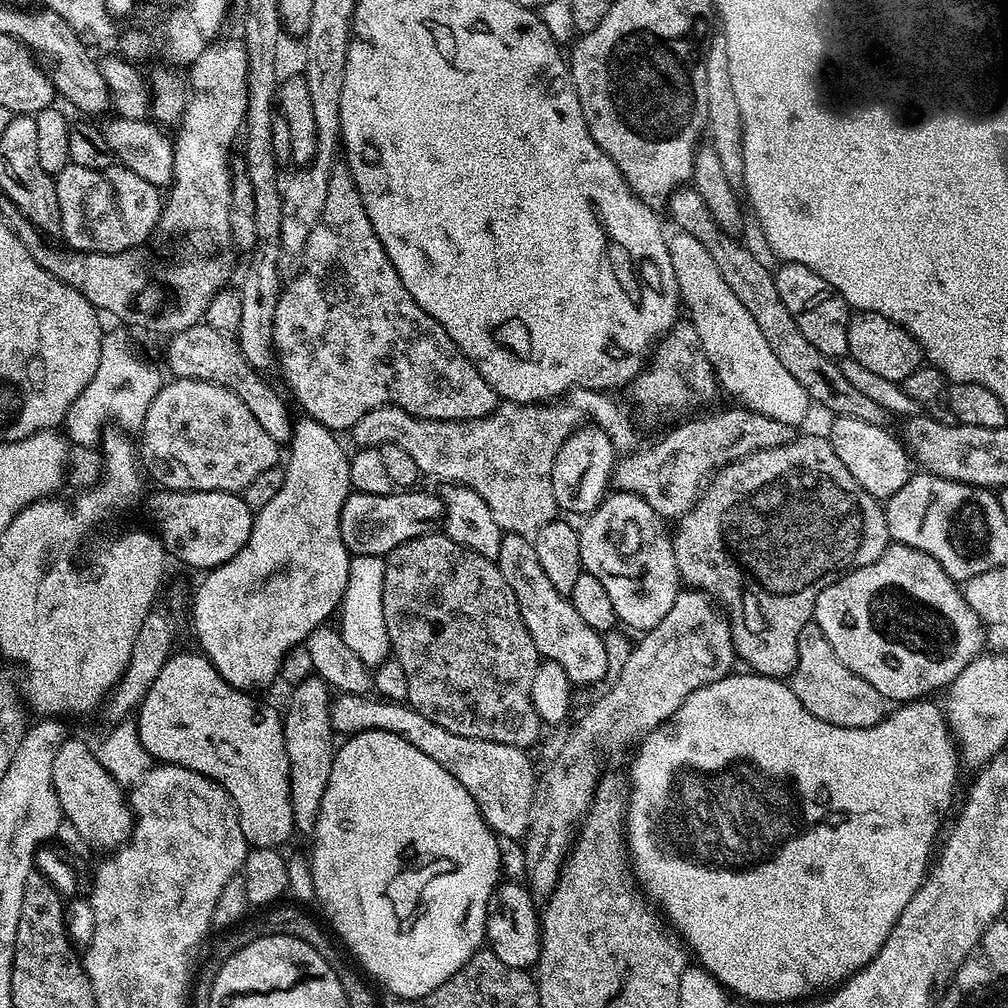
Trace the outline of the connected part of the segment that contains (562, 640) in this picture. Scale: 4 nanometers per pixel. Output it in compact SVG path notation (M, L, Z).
M513 532L505 534L495 562L502 578L506 578L506 586L514 590L522 622L526 622L526 630L530 630L530 638L534 638L534 646L540 651L541 657L558 662L558 666L566 670L566 678L570 678L574 686L598 683L608 672L605 637L586 626L578 610L574 610L571 599L550 583L550 577L538 562L538 554L534 554L532 540Z

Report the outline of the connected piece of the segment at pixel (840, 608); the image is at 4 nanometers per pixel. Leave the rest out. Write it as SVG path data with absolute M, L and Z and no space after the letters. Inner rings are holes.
M889 543L888 549L877 560L861 568L853 568L845 576L840 577L830 586L826 586L826 590L822 590L822 594L818 594L812 615L814 623L822 630L826 642L830 642L830 650L834 650L834 654L838 654L838 662L842 662L842 666L854 670L854 674L866 678L866 682L870 682L870 686L874 686L874 690L878 690L878 694L882 694L885 701L888 702L911 702L927 697L932 694L928 692L934 691L935 688L947 689L952 680L958 678L958 674L962 674L962 670L966 670L968 663L985 651L986 625L983 620L978 618L978 614L974 614L974 610L970 610L970 602L966 602L961 585L952 580L950 574L946 574L946 570L942 570L942 566L938 566L938 562L934 558L930 558L930 554L924 554L922 550L914 550L905 544Z

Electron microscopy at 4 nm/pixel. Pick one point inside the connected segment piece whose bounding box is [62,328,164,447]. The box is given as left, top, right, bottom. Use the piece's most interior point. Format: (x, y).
(124, 385)

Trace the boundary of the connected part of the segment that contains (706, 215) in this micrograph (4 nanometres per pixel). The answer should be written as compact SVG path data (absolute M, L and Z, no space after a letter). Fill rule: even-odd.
M691 186L676 189L668 198L666 213L677 225L679 231L690 234L706 246L706 251L710 253L710 258L714 258L714 263L718 265L718 270L722 270L722 279L734 294L738 294L738 302L750 310L758 330L762 330L766 343L770 350L778 357L778 362L790 370L790 375L794 377L794 382L806 390L809 401L813 405L821 404L826 411L832 412L833 417L845 416L846 418L858 418L858 422L870 422L874 426L888 428L890 413L878 402L872 401L867 394L862 394L842 374L839 363L833 357L822 354L822 350L814 350L810 342L798 330L794 318L790 318L790 310L782 302L782 297L778 295L778 286L773 269L767 268L750 249L735 236L731 236L718 222L714 222L714 214L710 214L706 202L702 202L702 194Z

